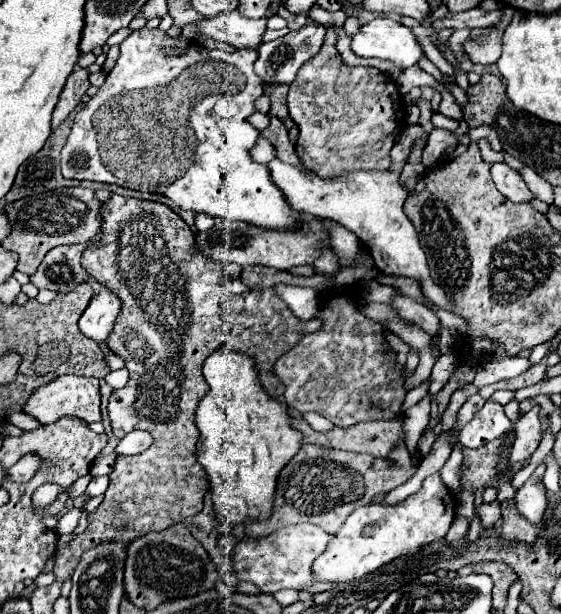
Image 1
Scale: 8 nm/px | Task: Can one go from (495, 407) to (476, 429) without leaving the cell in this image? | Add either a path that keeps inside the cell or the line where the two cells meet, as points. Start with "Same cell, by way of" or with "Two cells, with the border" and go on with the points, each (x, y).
Same cell, by way of (487, 420), (481, 432)

